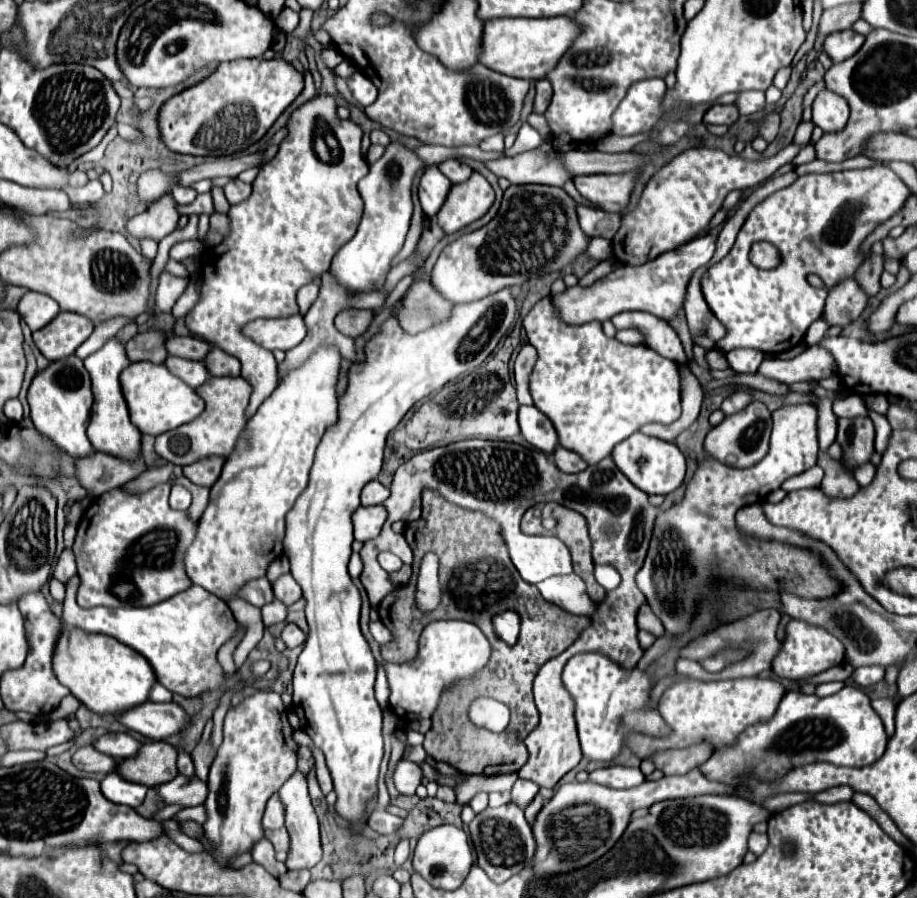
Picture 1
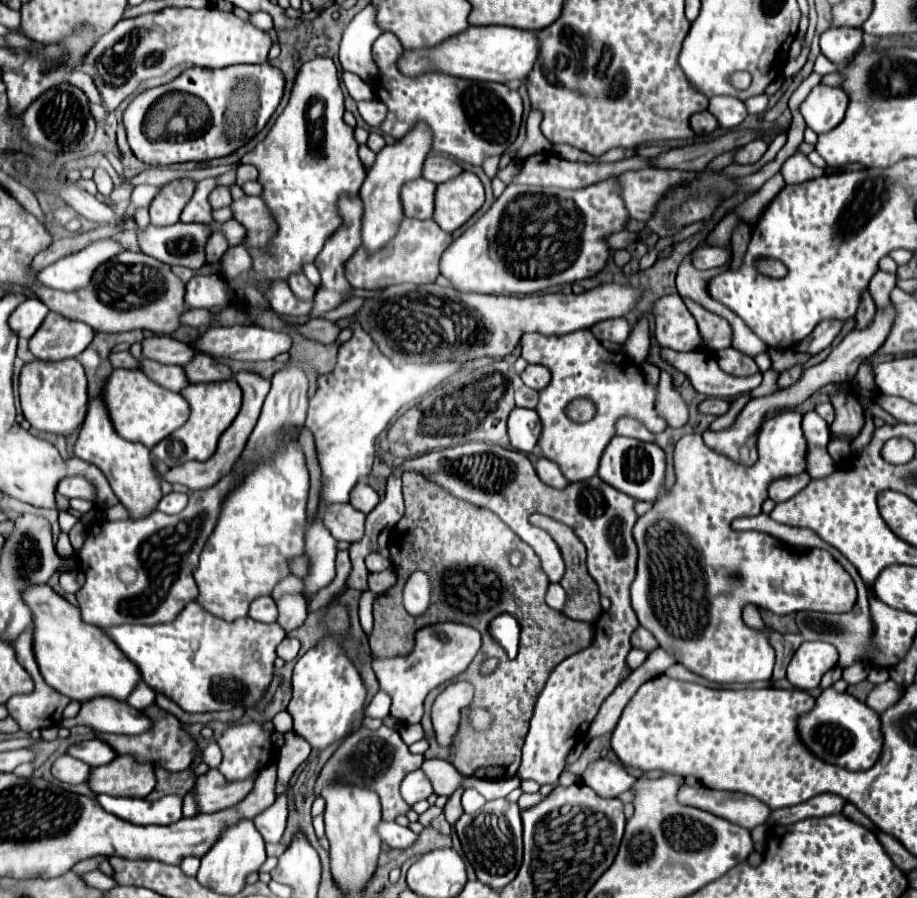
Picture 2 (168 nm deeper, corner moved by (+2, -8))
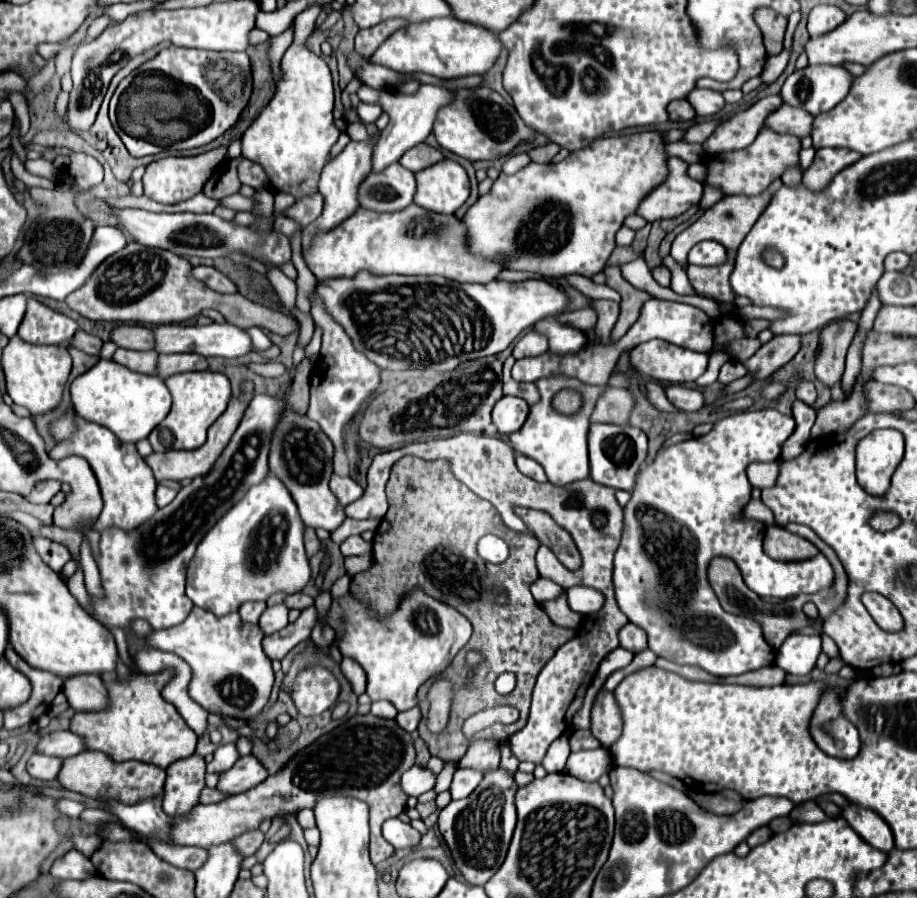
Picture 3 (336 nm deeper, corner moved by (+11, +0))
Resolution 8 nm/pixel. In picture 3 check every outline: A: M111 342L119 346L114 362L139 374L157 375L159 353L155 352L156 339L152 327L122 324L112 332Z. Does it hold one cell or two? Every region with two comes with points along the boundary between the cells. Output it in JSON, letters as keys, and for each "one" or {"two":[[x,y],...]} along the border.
{"A":{"two":[[119,348],[137,350],[154,351]]}}

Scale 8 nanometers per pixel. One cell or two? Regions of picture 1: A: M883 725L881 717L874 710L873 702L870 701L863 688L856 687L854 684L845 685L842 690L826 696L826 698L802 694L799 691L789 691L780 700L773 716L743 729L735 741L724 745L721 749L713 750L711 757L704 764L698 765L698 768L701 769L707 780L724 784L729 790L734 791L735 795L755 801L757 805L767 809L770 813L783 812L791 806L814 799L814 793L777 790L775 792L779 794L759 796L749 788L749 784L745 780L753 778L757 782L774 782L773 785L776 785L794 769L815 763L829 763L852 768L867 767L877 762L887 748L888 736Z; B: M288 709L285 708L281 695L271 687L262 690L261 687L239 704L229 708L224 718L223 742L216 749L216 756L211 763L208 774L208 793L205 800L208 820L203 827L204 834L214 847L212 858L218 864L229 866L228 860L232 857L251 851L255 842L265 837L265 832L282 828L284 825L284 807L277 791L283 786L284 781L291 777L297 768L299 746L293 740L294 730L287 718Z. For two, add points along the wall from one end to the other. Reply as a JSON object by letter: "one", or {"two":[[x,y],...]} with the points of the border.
{"A":"one","B":{"two":[[275,795],[266,802],[261,817],[261,827],[265,831]]}}

